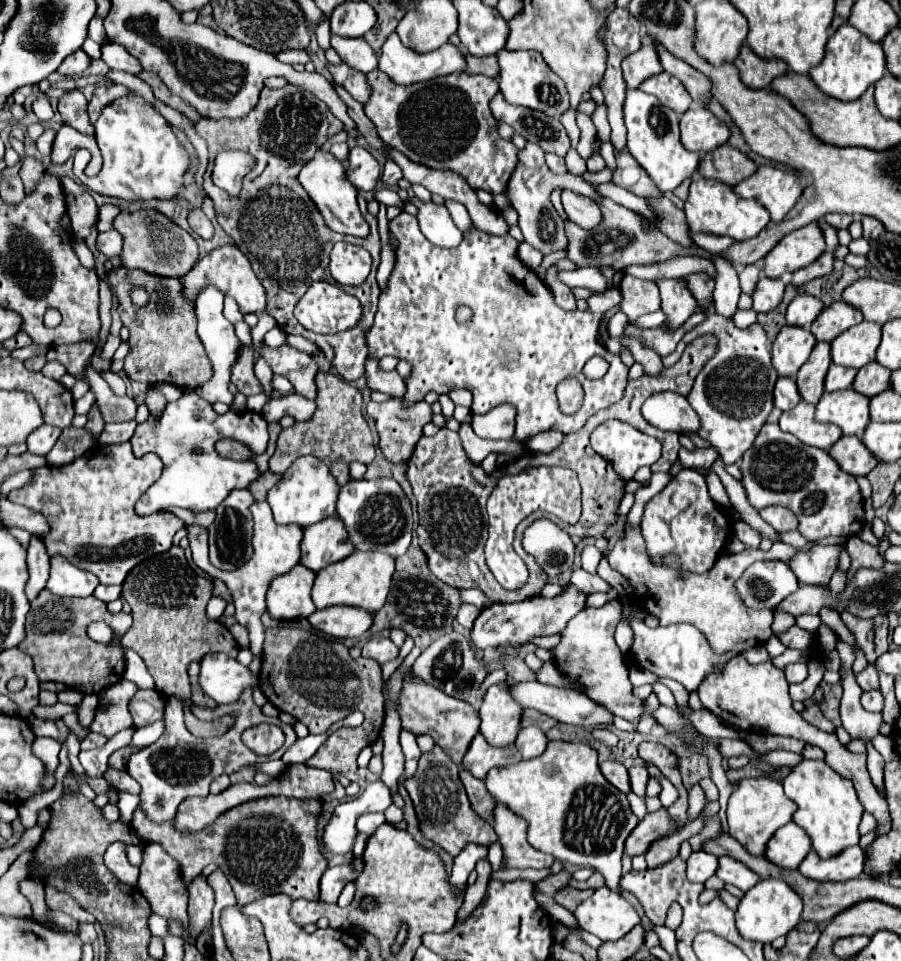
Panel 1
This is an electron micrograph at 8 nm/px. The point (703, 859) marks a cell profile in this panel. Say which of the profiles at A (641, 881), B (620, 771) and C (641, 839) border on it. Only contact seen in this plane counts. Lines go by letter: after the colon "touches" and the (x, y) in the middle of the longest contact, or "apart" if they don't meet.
A: touches (688, 878)
B: apart
C: apart

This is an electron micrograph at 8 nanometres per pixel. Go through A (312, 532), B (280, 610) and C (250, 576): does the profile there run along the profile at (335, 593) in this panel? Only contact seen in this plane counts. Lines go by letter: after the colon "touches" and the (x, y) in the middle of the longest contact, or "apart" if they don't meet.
A: touches (335, 562)
B: touches (310, 592)
C: apart

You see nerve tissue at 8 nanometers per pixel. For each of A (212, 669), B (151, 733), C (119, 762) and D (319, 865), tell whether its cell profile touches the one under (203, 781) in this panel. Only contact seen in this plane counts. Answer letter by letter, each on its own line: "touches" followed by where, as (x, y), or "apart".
A: touches (239, 697)
B: touches (160, 736)
C: touches (131, 754)
D: touches (151, 819)

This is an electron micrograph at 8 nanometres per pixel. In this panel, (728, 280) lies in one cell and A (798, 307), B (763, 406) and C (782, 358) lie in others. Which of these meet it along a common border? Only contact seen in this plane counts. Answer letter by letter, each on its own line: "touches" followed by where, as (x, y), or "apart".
A: apart
B: touches (719, 314)
C: apart

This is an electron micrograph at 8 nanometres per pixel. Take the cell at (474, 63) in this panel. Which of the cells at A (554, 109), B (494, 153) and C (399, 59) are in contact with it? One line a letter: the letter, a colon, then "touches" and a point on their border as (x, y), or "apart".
A: touches (498, 65)
B: touches (480, 73)
C: touches (465, 60)

